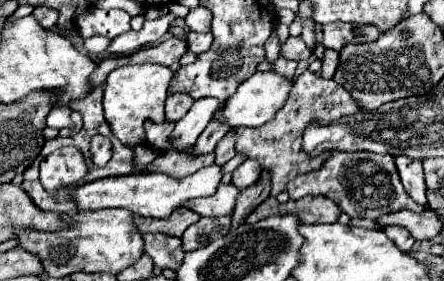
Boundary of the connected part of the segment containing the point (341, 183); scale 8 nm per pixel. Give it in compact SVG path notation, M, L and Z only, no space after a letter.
M354 152L354 154L332 154L320 170L306 172L296 176L288 182L288 194L292 200L298 200L302 196L326 196L330 198L342 212L346 212L350 218L370 218L376 220L382 214L396 212L396 210L412 210L412 212L424 212L426 208L418 202L414 202L396 172L394 158L390 154L372 154L372 152Z

